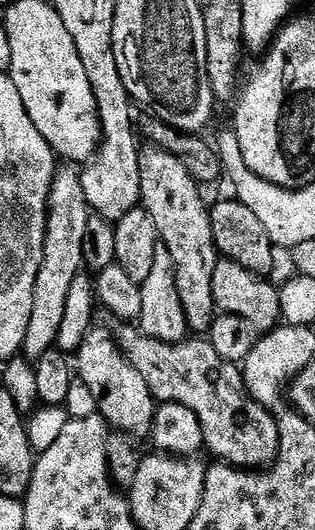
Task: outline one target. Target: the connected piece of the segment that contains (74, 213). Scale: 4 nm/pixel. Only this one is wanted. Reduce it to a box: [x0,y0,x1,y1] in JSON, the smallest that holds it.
[23,165,90,361]

